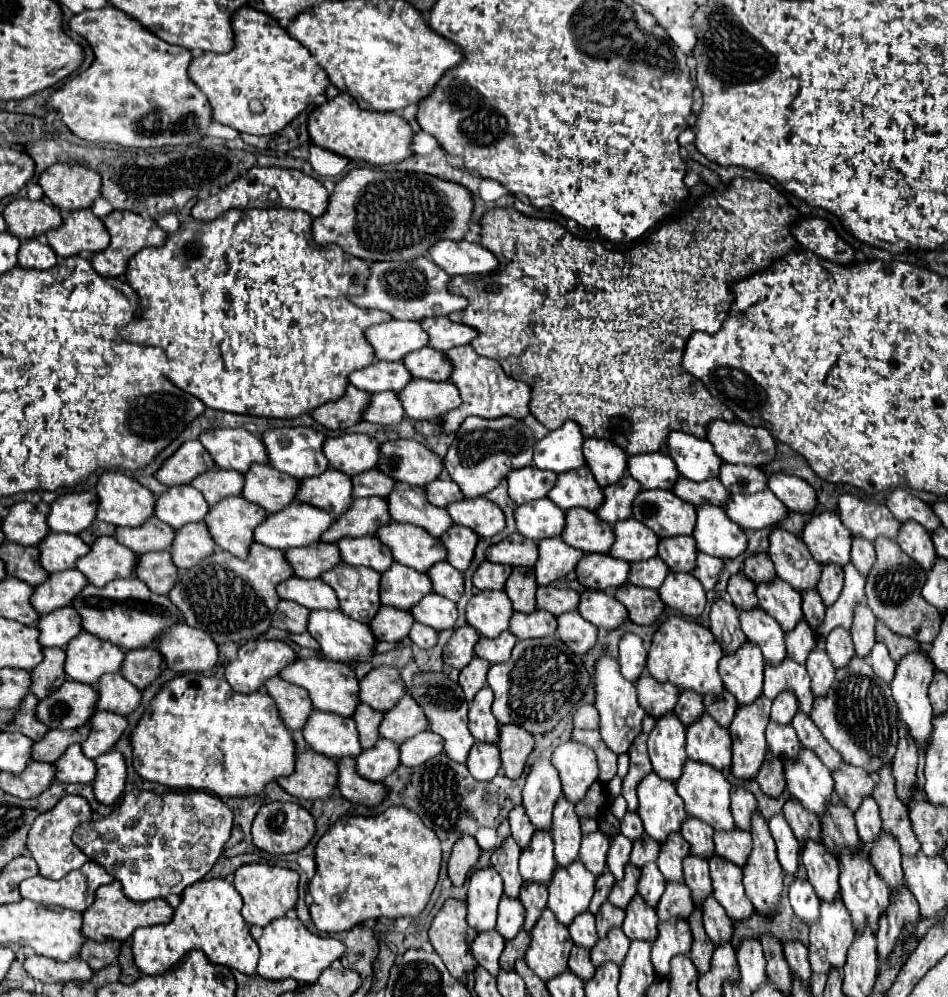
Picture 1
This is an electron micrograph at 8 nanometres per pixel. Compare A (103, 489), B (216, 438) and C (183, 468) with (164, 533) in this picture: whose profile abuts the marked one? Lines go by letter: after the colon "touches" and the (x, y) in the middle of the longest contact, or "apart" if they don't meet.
A: touches (136, 526)
B: apart
C: apart

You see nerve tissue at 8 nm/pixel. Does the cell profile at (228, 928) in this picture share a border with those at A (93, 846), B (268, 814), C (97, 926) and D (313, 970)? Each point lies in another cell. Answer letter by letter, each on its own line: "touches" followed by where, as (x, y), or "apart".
A: touches (190, 885)
B: apart
C: touches (153, 924)
D: touches (258, 957)

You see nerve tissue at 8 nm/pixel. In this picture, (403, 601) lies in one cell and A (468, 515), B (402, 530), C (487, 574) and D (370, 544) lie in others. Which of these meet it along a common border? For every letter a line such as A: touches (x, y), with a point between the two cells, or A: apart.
A: apart
B: touches (409, 566)
C: apart
D: touches (387, 568)

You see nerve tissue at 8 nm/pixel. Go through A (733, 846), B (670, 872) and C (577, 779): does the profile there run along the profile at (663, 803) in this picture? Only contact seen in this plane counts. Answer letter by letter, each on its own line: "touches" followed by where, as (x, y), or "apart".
A: apart
B: touches (669, 834)
C: apart

